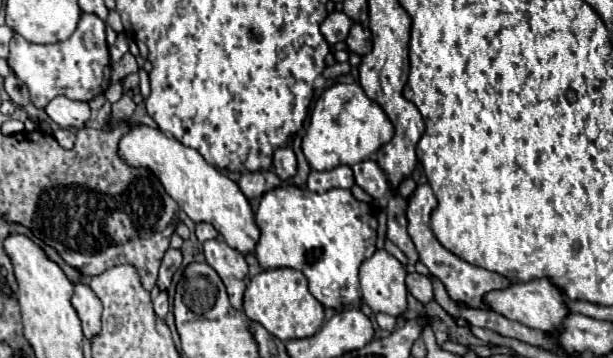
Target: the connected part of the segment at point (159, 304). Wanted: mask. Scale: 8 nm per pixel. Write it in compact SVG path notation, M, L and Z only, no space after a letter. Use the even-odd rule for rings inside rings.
M159 292L159 296L153 300L153 310L157 318L165 318L167 310L169 310L169 300L167 300L167 292Z

